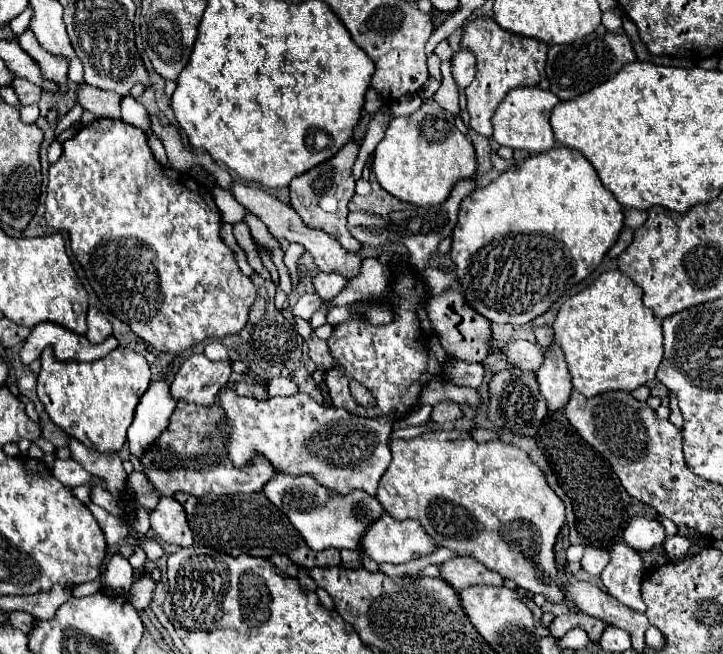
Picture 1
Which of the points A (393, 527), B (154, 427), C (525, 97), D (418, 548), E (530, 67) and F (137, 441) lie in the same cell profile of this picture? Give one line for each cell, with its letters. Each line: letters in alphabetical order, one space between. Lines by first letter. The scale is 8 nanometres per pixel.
A D
B F
C
E

